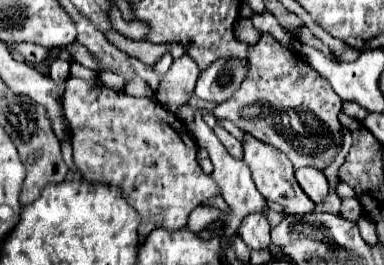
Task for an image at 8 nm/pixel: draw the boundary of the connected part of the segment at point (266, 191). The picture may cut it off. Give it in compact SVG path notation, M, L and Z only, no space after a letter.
M243 132L243 162L249 166L251 174L253 174L253 182L257 184L257 190L267 198L267 200L273 200L277 204L281 204L285 208L287 214L309 214L315 204L313 200L309 200L309 196L301 190L301 186L297 184L295 180L295 170L293 166L289 164L289 158L285 158L283 152L279 152L277 148L271 148L269 144L253 138L251 134Z

